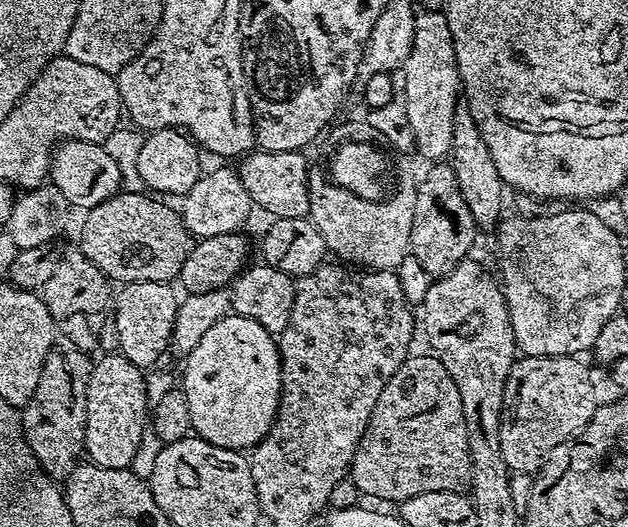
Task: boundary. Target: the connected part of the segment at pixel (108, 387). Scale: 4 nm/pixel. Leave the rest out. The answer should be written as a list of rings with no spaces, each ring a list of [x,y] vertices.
[[[107,352],[102,355],[100,362],[96,361],[91,367],[89,384],[87,385],[87,440],[85,454],[90,461],[101,468],[128,469],[132,465],[135,453],[143,442],[143,429],[149,426],[149,405],[146,398],[144,371],[134,366],[128,358],[118,352]]]

